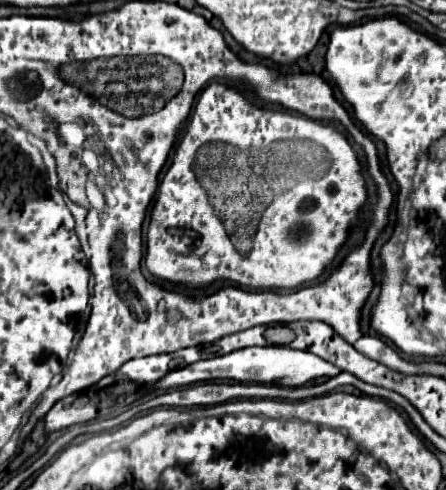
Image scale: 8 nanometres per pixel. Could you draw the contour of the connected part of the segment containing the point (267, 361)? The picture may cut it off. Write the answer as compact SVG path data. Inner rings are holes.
M259 346L259 348L245 348L245 350L233 350L231 354L223 354L217 358L201 360L195 364L189 364L187 368L173 370L165 374L159 382L155 382L153 390L169 390L185 384L195 382L207 382L207 380L235 380L235 382L261 382L261 384L281 384L281 386L303 386L309 380L321 378L321 376L337 376L341 370L337 370L333 364L321 360L319 356L305 352L305 350L293 350L287 346Z

